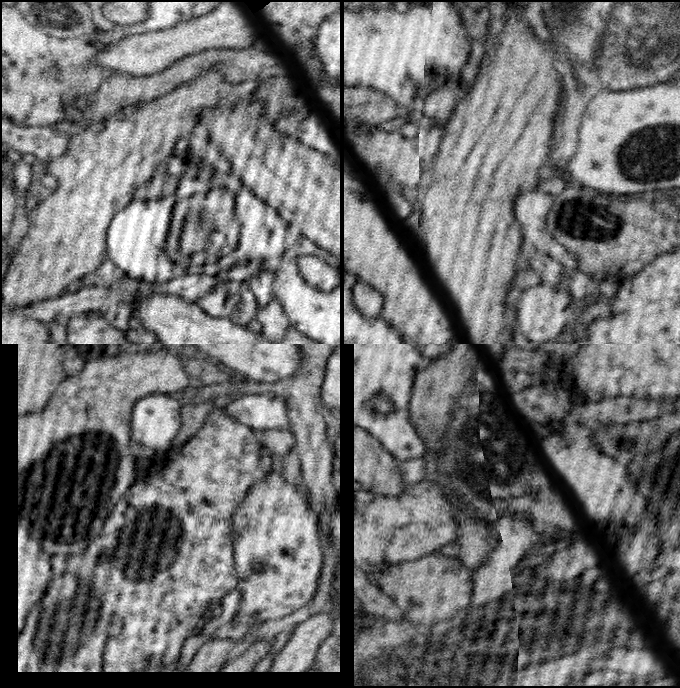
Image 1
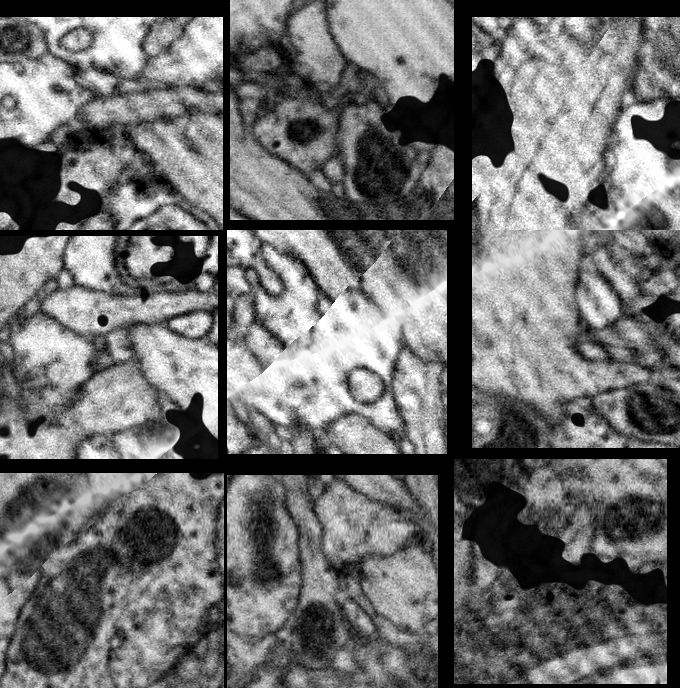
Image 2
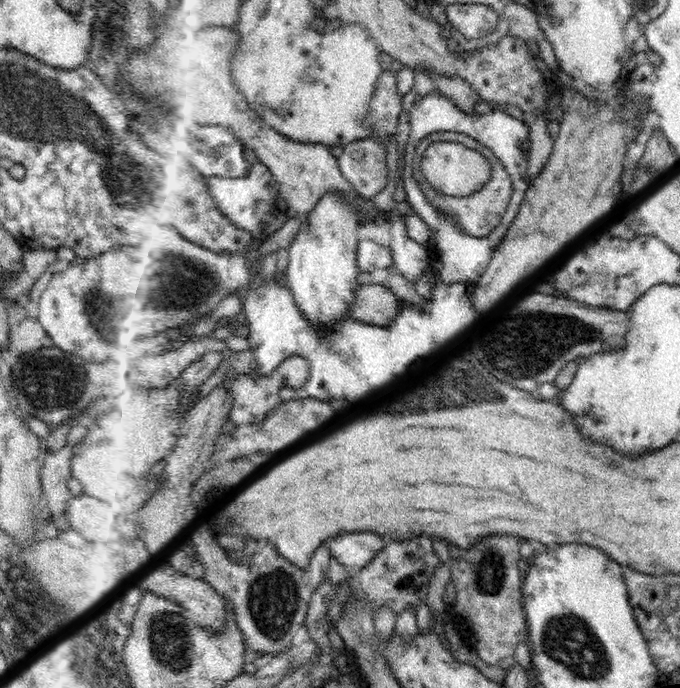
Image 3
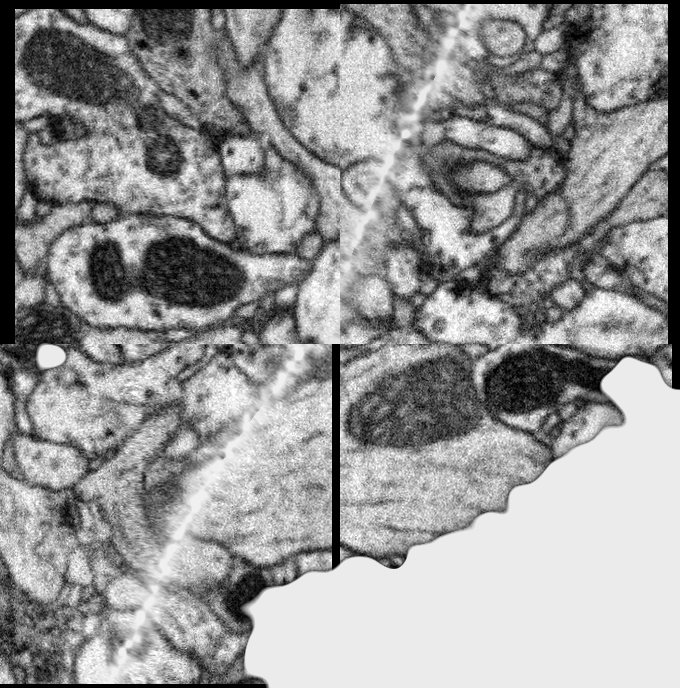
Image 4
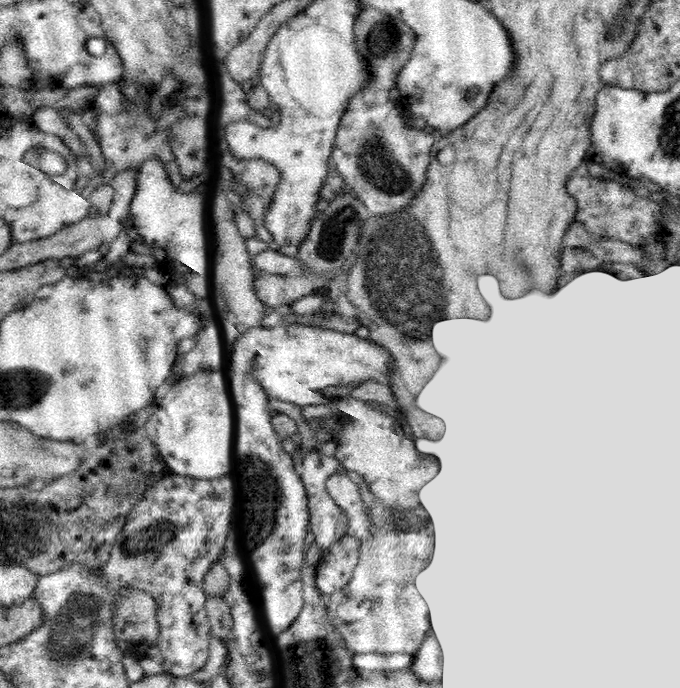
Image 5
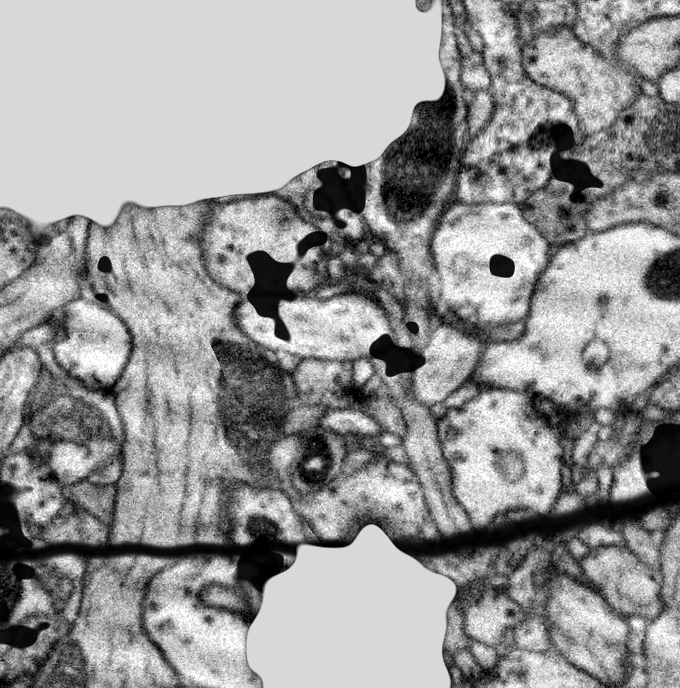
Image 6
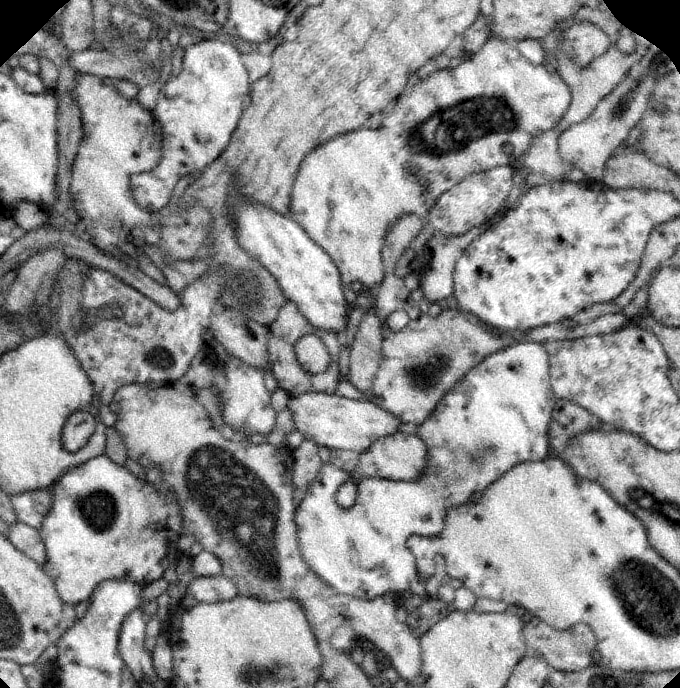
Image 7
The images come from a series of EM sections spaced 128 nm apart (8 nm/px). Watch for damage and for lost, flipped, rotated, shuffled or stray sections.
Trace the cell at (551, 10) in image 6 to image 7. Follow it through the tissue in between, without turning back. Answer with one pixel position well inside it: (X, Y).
(671, 300)

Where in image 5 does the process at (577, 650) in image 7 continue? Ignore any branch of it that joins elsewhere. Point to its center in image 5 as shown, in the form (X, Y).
(2, 291)

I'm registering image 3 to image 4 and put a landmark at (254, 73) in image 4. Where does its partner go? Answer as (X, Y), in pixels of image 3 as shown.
(209, 68)

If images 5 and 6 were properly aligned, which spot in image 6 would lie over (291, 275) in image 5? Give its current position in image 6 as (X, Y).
(362, 411)

